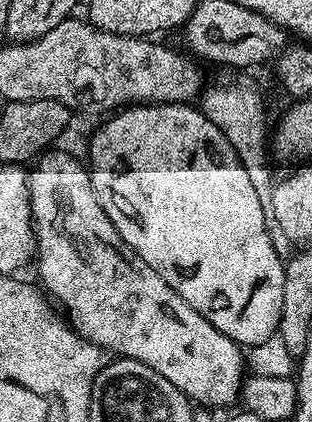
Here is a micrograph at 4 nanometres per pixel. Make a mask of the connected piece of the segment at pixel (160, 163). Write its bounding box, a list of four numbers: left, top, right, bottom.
[89,104,285,344]

